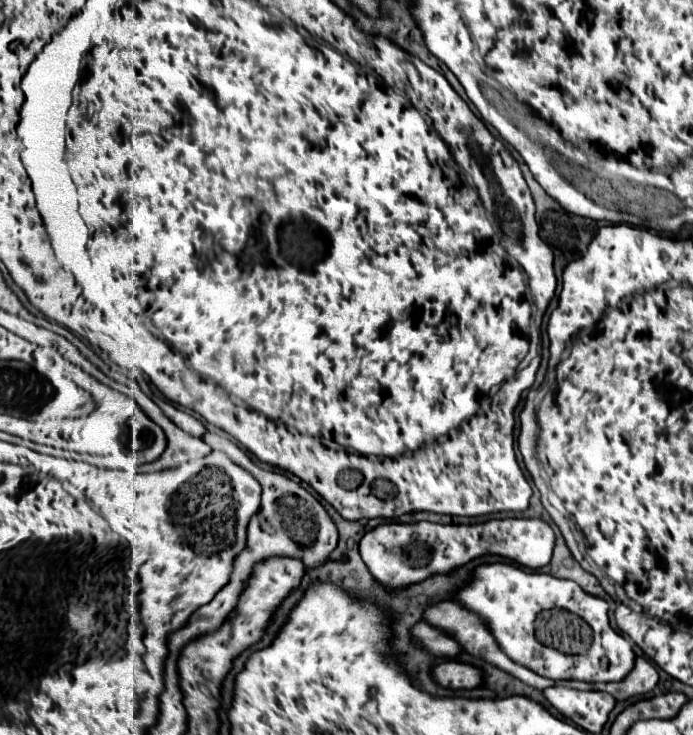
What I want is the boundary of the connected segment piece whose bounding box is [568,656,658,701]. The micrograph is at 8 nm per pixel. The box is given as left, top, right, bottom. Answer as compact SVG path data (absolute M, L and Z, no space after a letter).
M645 656L636 659L634 669L628 673L626 679L618 683L582 683L582 681L568 681L568 687L572 689L584 689L584 691L606 691L618 701L626 701L634 695L642 695L652 691L658 684L658 671L651 661Z

